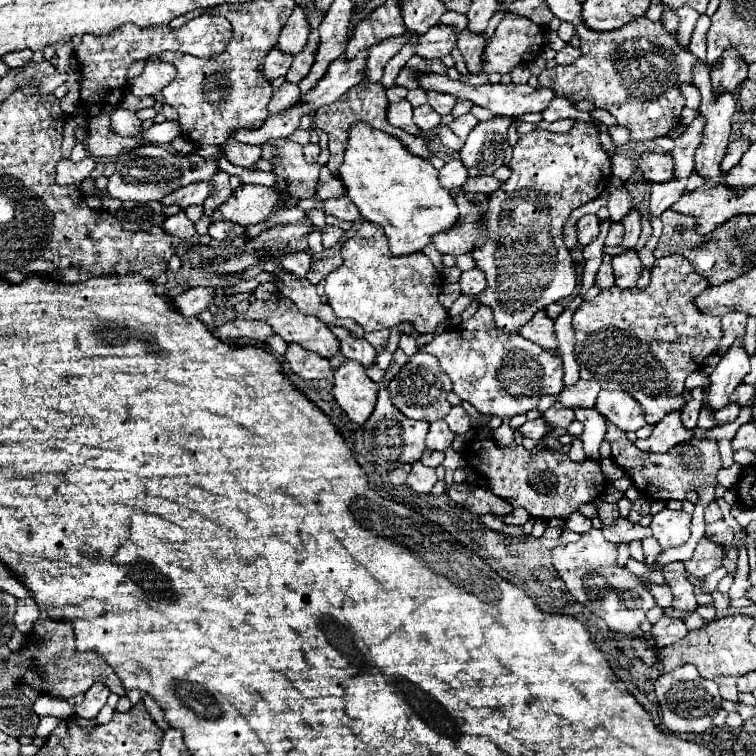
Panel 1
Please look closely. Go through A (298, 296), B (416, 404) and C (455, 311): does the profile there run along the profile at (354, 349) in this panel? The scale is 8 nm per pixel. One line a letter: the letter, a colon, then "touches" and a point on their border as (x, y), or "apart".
A: touches (346, 330)
B: apart
C: apart

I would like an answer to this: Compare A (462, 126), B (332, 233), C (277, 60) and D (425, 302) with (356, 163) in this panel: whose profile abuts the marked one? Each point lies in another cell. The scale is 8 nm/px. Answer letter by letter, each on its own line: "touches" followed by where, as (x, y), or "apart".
A: apart
B: apart
C: apart
D: touches (387, 239)

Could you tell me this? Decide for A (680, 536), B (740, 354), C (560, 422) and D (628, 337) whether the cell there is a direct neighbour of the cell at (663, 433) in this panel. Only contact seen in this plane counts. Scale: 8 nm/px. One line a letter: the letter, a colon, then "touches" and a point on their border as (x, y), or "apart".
A: apart
B: apart
C: apart
D: touches (666, 415)

